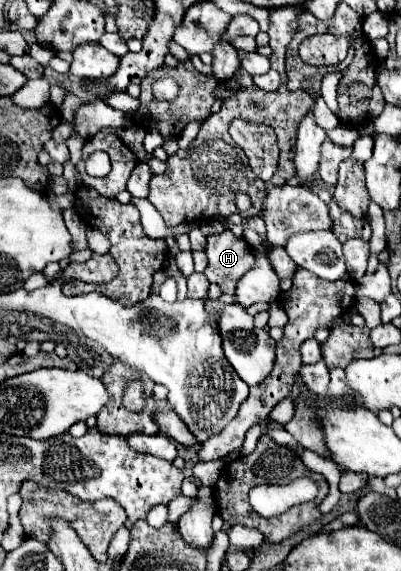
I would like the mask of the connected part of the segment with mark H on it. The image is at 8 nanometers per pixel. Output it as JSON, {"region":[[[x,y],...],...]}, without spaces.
{"region":[[[230,231],[210,235],[206,255],[208,269],[204,271],[204,275],[210,283],[216,283],[222,293],[232,293],[238,279],[254,265],[250,245],[244,239],[234,237]]]}

